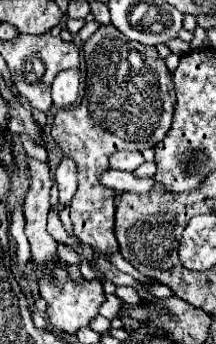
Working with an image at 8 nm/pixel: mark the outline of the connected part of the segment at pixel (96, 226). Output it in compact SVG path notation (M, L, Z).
M112 25L98 27L98 31L84 43L84 59L88 67L86 95L76 109L60 109L54 115L50 135L78 169L78 191L70 203L70 219L74 223L76 237L94 251L90 265L116 287L134 287L136 279L122 273L108 261L110 255L118 253L118 241L114 235L116 201L114 191L98 183L98 175L108 169L108 155L114 151L142 151L164 139L172 123L176 93L172 75L156 47L130 41Z

